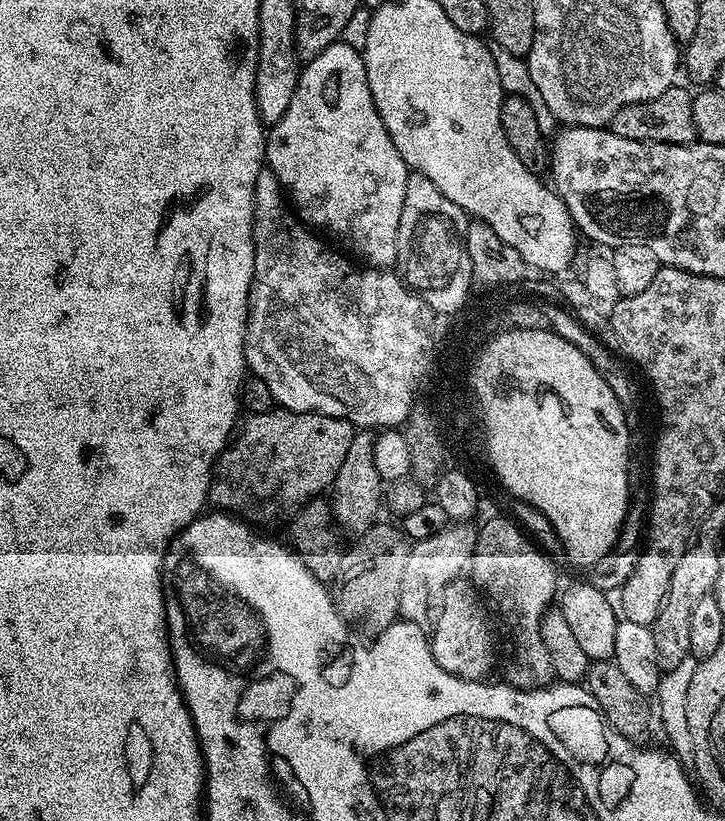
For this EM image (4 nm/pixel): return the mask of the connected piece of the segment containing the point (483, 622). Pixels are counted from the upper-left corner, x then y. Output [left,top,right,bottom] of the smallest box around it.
[430,579,492,681]

